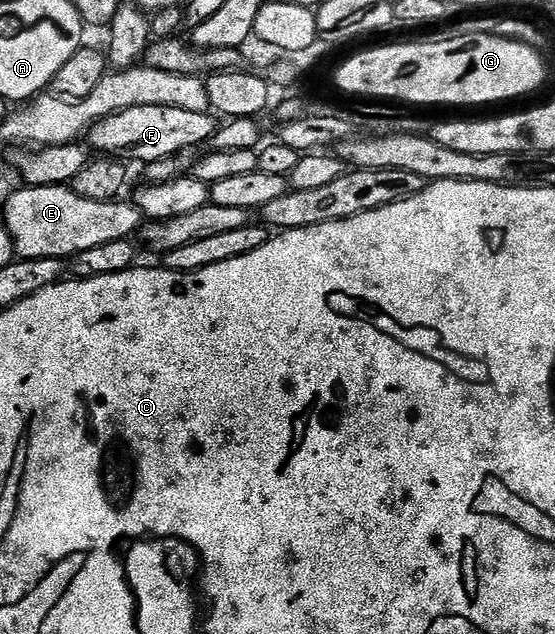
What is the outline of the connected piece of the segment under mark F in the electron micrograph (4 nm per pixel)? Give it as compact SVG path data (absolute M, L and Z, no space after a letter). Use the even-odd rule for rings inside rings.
M131 106L122 112L104 116L88 128L87 144L94 153L108 154L113 158L130 156L147 165L159 158L180 157L180 152L197 148L200 144L201 147L208 145L218 127L218 117L212 111L179 110L179 106Z

